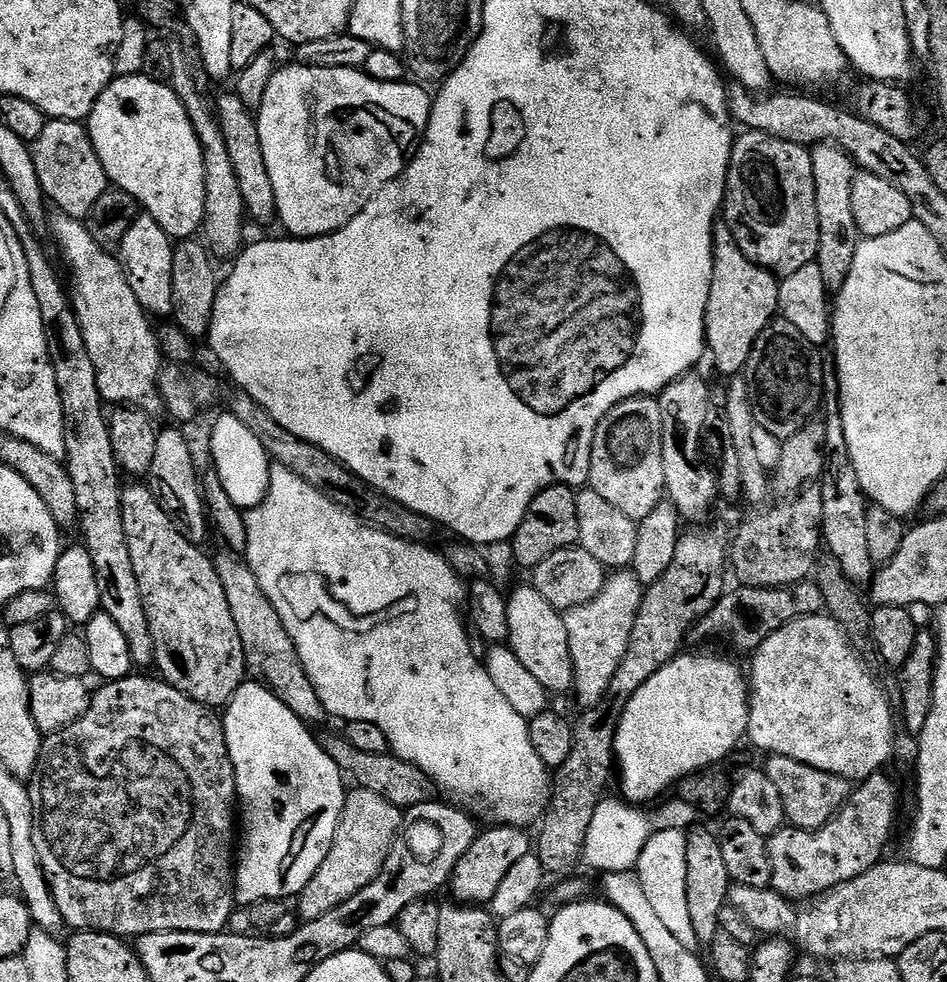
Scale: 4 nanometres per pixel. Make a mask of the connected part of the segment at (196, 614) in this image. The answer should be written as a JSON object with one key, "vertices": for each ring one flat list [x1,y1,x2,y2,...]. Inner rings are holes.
{"vertices":[[132,482,129,484,132,485,129,488,127,485,120,494,122,498,122,527,126,529,126,546,130,546,130,562,134,562,134,578,138,578,138,586,146,610,146,622,150,622,150,634,154,638,155,671,160,671,157,673,162,679,170,686,174,686,174,690,186,694,186,698,190,698,206,708,223,709,235,692,240,689,240,685,245,683,246,658,242,650,242,638,238,638,238,626,234,626,234,617,230,615,230,605,226,603,226,590,222,590,222,578,218,578,218,570,213,557,211,555,208,557,203,552,205,550,203,547,186,542,186,538,182,538,182,534,178,534,178,530,172,524,172,519,168,517,166,510,162,510,158,498,154,498,154,494,148,489,147,483]]}

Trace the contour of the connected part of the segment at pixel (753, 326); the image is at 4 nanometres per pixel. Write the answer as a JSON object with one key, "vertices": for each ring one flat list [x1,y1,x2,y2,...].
{"vertices":[[722,222,712,230,712,277,710,298,704,311,706,352,712,364,727,378,736,378,744,371,754,342,766,326,777,319,780,307,780,280,762,266,750,262,734,242,734,234]]}

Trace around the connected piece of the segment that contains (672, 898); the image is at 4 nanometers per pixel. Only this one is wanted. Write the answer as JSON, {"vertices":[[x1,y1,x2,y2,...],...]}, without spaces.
{"vertices":[[659,829,648,842,636,867,639,882,646,898,674,938,691,952,699,949,694,926,691,925,690,910,686,903,686,842,687,835,681,829]]}

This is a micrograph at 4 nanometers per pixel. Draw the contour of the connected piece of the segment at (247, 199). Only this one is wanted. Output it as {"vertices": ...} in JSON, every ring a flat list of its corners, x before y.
{"vertices":[[234,92,220,95,214,108,230,160,232,160,232,168,238,180,238,188,242,194,247,217,260,224,266,224,272,220,274,222,277,217,274,198,276,188,271,185,268,163,265,162,262,153,261,136,258,134,256,119,251,109,247,108]]}

